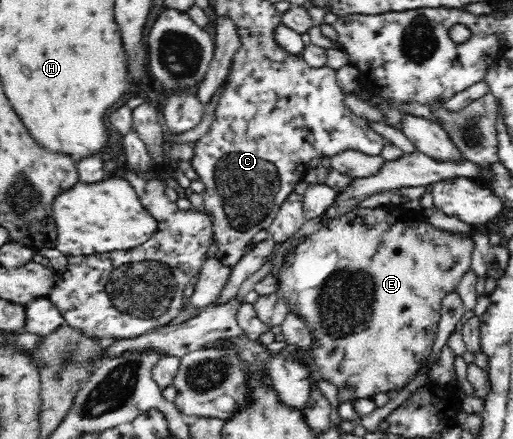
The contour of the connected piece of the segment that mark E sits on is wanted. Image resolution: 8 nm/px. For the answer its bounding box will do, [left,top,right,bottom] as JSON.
[276,202,475,403]

